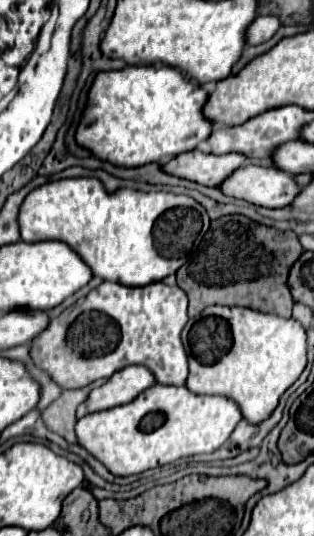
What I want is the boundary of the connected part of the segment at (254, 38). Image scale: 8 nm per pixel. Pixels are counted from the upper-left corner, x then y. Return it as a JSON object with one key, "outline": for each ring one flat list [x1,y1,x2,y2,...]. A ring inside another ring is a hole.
{"outline":[[256,17,246,29,246,45,258,45,268,41,280,27,278,17]]}

